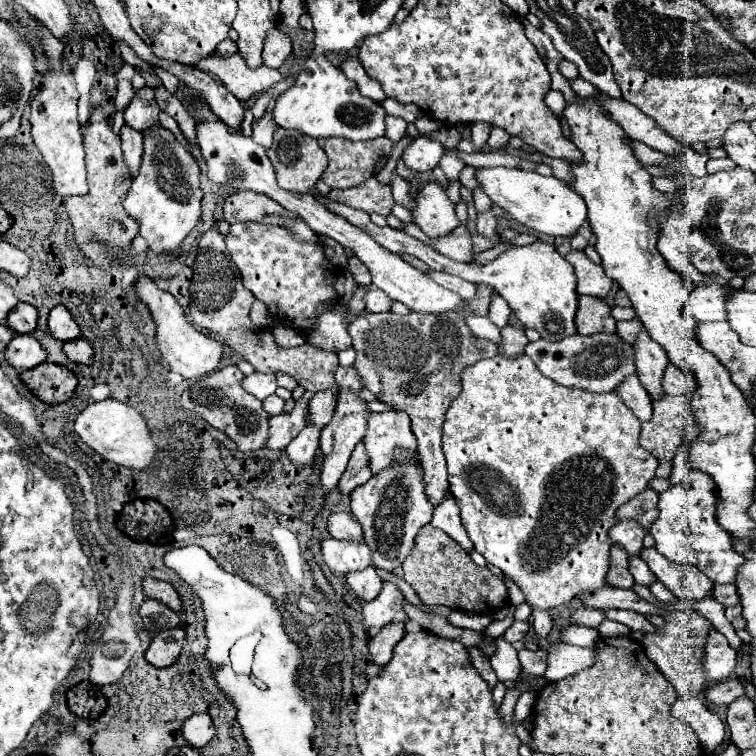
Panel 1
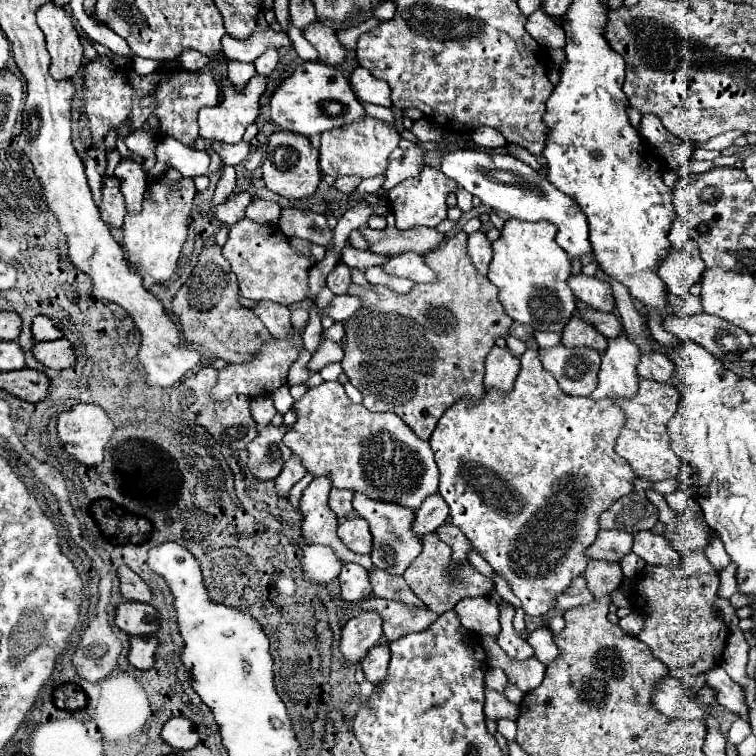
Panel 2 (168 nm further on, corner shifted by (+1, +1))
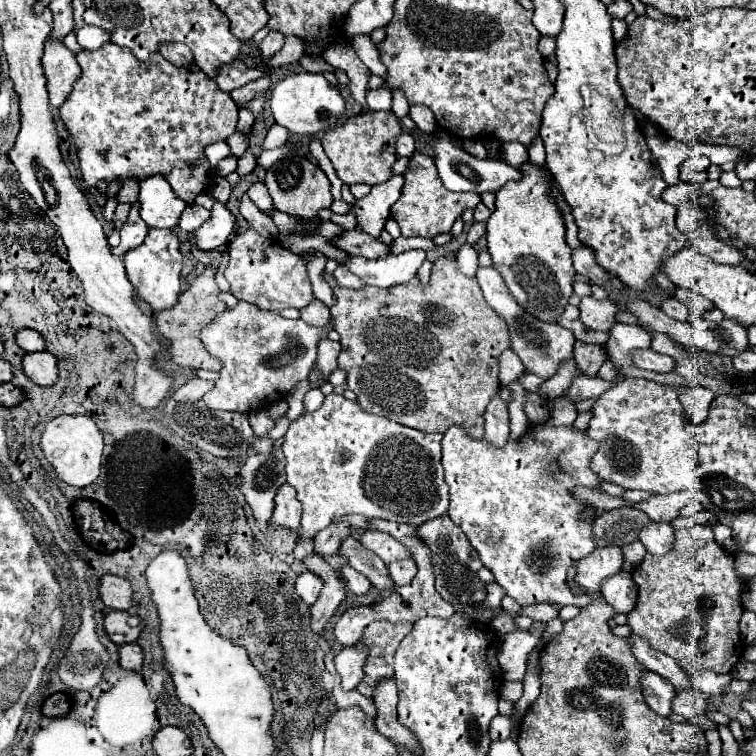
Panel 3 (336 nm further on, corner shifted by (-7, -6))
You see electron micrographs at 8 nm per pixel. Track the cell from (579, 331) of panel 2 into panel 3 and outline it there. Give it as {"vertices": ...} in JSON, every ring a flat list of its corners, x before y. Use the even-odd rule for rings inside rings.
{"vertices":[[575,341,573,355,575,355,575,363,577,363,579,371,583,375,589,375,589,377,595,377,599,367,607,359,599,345,589,345,589,343,583,343,583,341]]}

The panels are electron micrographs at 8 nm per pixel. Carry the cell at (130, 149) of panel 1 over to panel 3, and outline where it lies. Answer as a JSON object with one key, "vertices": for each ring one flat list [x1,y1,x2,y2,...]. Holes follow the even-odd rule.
{"vertices":[[133,203,133,207,131,207,131,213,129,213,129,221,127,221,127,225,119,231,119,235,121,235,121,243,117,245,117,247,113,247,113,251,119,255,119,257,123,257,125,253,127,253,127,249,135,249,143,239,145,239,145,235,147,235,147,225,145,225,145,221,139,217,139,205,137,203]]}

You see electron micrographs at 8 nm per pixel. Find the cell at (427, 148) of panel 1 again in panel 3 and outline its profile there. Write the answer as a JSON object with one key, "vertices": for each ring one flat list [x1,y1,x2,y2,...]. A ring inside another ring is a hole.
{"vertices":[[395,175,385,183,373,185,369,195,357,199,353,205,353,213,357,217,357,229,379,239,383,225,389,219,389,209,401,195,401,187,403,177]]}

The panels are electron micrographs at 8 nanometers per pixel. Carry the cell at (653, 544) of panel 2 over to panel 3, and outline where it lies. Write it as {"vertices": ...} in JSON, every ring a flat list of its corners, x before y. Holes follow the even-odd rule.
{"vertices":[[647,523,641,531,639,531,639,541,645,545,645,549,649,553,655,555,665,555,671,545,673,545,673,525,671,523]]}

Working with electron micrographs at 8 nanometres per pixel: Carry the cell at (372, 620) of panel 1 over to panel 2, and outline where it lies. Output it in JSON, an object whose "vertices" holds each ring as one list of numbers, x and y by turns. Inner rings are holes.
{"vertices":[[365,610,363,614,345,622,341,634,341,652,349,664,361,662,367,656,367,650,381,640,381,624,383,620,379,614,371,614,371,610]]}

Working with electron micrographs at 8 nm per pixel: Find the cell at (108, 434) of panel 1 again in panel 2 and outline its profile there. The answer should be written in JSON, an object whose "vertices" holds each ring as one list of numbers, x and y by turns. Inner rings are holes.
{"vertices":[[75,404,71,410,59,414,57,430,59,430,61,442,65,444,65,450,75,460,79,460,87,466,95,466,95,464,103,462,107,442,111,440,111,434,115,434,117,426,101,406,97,406,97,404]]}

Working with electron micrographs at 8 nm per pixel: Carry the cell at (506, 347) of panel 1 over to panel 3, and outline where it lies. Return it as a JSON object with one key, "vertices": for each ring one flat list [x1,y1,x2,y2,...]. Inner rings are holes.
{"vertices":[[495,395,493,401,487,405,483,439,495,445,497,449,509,441,509,413,507,413,505,401,499,395]]}

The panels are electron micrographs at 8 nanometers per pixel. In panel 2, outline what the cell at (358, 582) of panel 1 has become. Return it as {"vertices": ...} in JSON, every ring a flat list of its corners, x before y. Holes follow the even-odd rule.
{"vertices":[[345,564,339,574,341,584,341,596,349,602,361,602,371,594,371,582,369,572,359,564]]}

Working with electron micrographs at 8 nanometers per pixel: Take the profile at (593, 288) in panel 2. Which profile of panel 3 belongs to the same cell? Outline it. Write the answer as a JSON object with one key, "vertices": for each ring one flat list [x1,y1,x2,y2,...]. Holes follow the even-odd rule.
{"vertices":[[583,297,579,311,581,311,583,325,593,331,609,331,617,323,617,319,615,319,617,305,609,299,597,301,593,297]]}

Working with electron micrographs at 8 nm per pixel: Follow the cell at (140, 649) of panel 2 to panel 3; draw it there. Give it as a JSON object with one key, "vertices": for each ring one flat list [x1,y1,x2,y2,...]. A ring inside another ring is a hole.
{"vertices":[[125,643,119,647,119,665,129,671,137,671,143,663,143,651,135,643]]}

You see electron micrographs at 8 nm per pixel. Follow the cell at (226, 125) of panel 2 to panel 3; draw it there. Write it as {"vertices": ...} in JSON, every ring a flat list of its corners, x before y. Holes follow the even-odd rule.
{"vertices":[[235,133,233,137,229,137,227,143,229,143,229,147,231,147,231,155,233,155,235,159,241,159,243,153,247,151,247,147,249,147,249,139,247,139,245,135,241,135,241,133]]}

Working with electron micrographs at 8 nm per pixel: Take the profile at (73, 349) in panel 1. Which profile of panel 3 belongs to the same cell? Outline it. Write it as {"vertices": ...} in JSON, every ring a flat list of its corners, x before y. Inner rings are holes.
{"vertices":[[49,351,25,353,23,355,23,373,27,379,41,387,49,387,57,381,57,359]]}

